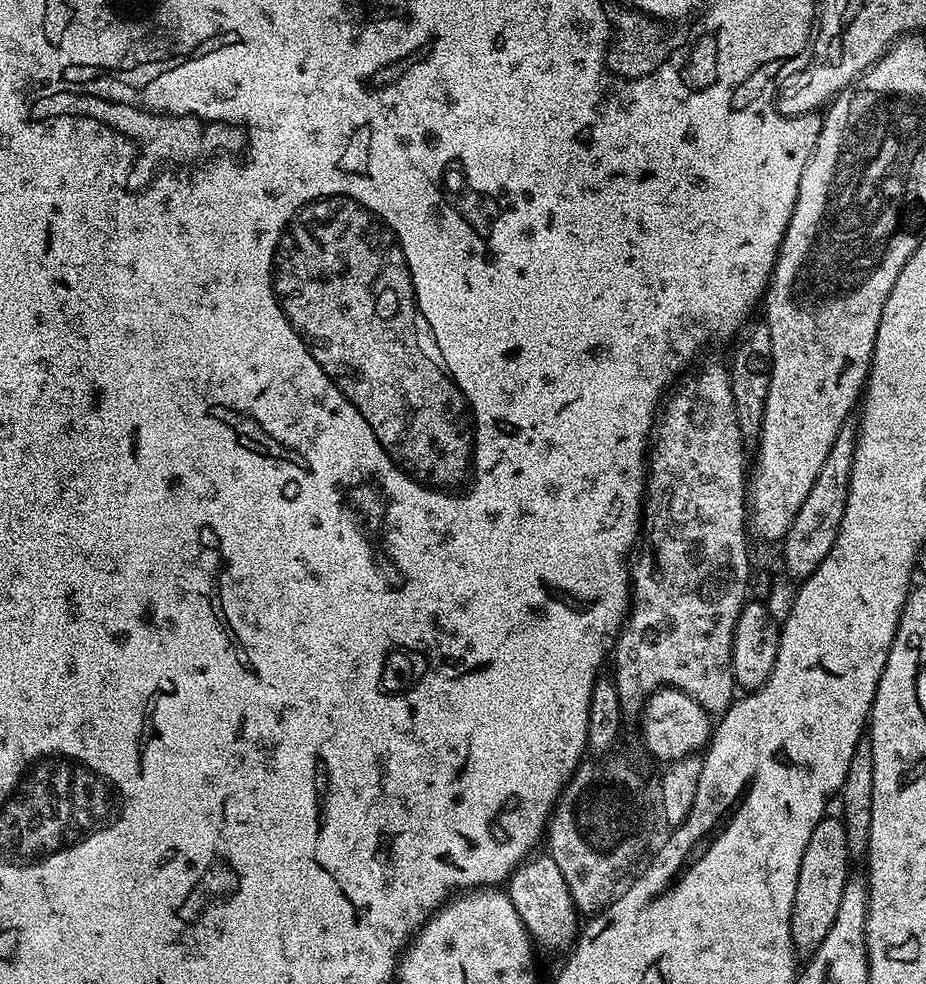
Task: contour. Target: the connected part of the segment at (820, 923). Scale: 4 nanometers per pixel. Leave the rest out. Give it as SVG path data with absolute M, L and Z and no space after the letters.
M825 818L814 826L810 842L806 842L806 854L798 870L798 886L794 890L794 906L790 914L790 934L792 943L801 953L810 954L826 938L827 931L838 914L838 905L842 903L842 890L850 875L848 869L850 855L846 842L846 830L843 819Z

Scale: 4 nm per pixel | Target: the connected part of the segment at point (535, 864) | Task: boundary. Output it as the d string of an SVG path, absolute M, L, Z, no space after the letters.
M535 856L528 857L511 873L506 881L506 891L533 941L539 947L542 945L550 950L558 950L565 946L568 939L569 943L577 935L580 914L570 897L565 875L552 856Z

